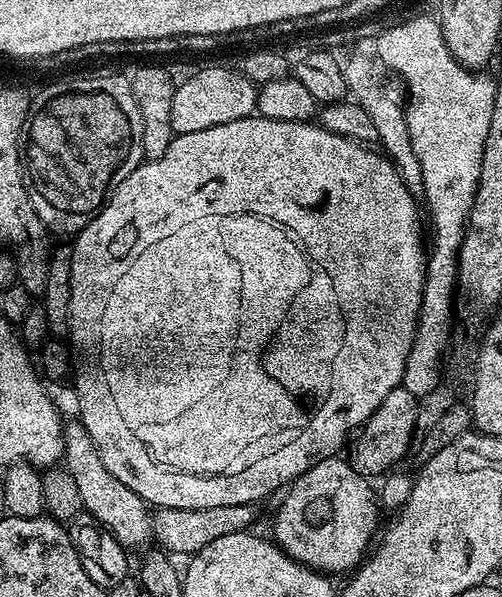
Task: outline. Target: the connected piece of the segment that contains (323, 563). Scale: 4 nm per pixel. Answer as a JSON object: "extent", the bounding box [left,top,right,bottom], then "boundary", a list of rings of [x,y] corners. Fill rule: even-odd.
{"extent":[272,458,379,572],"boundary":[[[344,458],[319,461],[319,465],[294,479],[284,492],[285,500],[277,511],[272,538],[292,559],[313,571],[352,572],[366,558],[378,534],[379,499],[369,483]]]}

